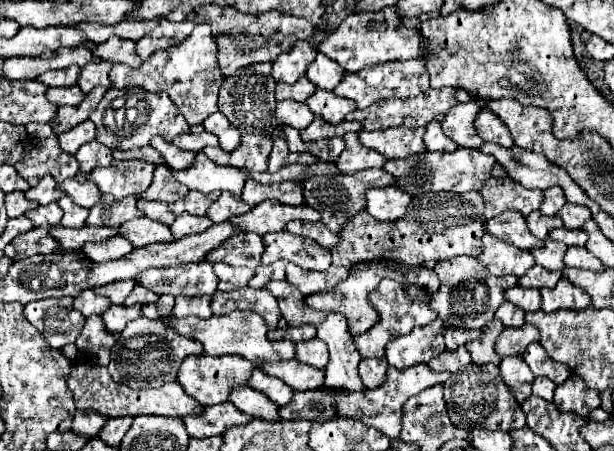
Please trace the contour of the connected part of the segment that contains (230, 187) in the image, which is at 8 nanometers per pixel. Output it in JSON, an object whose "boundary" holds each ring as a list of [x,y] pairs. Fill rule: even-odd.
{"boundary":[[[204,152],[196,154],[196,160],[190,168],[184,168],[182,172],[174,172],[170,168],[170,172],[180,184],[188,186],[190,190],[198,190],[204,194],[210,194],[214,190],[228,190],[234,198],[240,198],[242,186],[248,180],[248,174],[232,166],[218,166],[212,160],[208,160]]]}

